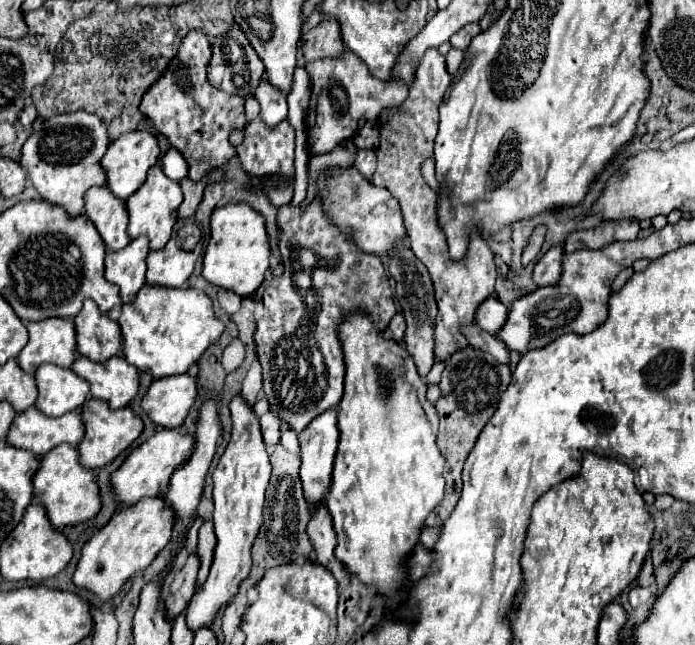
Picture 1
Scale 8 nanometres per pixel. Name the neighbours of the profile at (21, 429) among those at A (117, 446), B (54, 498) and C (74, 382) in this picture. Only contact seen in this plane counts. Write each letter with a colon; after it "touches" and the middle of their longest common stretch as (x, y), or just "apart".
A: touches (85, 427)
B: touches (58, 445)
C: touches (54, 416)

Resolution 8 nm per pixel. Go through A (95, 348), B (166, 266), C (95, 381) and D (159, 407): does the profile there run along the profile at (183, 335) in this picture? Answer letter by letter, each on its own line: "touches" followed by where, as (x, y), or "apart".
A: touches (120, 334)
B: touches (166, 285)
C: touches (131, 364)
D: touches (170, 375)

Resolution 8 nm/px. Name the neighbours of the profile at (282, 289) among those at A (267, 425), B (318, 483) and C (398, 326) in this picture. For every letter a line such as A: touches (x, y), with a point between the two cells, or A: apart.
A: touches (276, 414)
B: touches (316, 417)
C: touches (389, 321)

